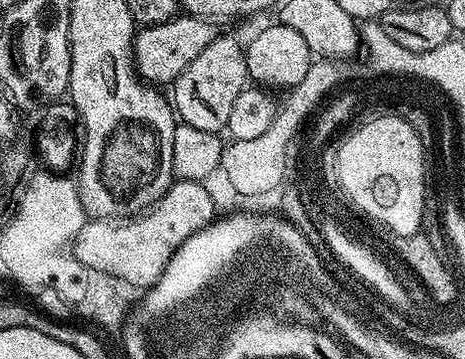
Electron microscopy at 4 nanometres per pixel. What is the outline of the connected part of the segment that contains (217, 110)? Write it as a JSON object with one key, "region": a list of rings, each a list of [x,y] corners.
{"region":[[[223,34],[216,35],[213,42],[209,42],[209,46],[205,46],[205,50],[201,50],[201,54],[197,54],[197,58],[193,58],[193,62],[189,62],[189,66],[185,66],[185,70],[175,79],[173,85],[173,91],[175,91],[175,100],[173,96],[173,108],[177,113],[178,119],[182,123],[188,124],[189,126],[197,126],[197,130],[205,130],[206,132],[217,132],[222,133],[226,129],[227,123],[229,122],[229,113],[233,102],[237,98],[237,94],[241,94],[243,88],[248,87],[249,77],[247,75],[247,53],[242,43],[238,44],[231,36],[223,36]]]}

